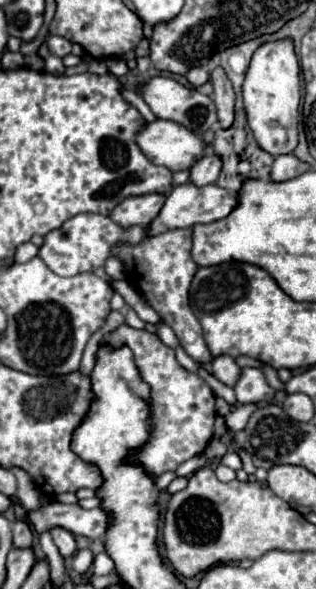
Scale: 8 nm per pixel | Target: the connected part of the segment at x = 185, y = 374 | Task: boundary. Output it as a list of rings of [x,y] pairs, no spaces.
[[[123,323],[119,329],[107,335],[107,345],[119,349],[129,347],[135,357],[139,375],[151,387],[151,433],[139,447],[131,449],[127,463],[141,465],[149,477],[159,477],[165,471],[175,471],[183,461],[201,455],[213,437],[215,423],[215,395],[211,387],[197,375],[181,367],[175,359],[175,351],[167,347],[155,333],[145,329],[133,329]]]

